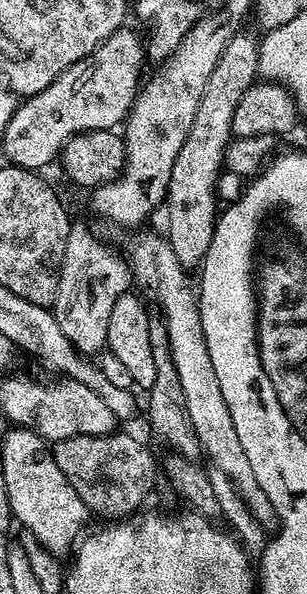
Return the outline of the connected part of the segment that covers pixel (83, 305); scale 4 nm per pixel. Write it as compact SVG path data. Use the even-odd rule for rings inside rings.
M71 226L52 312L61 332L85 357L94 357L107 350L108 321L112 317L112 309L116 301L120 301L120 297L131 290L130 264L119 255L113 255L96 236L89 235L84 228Z

